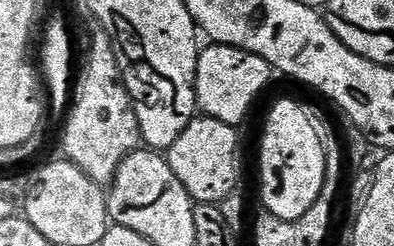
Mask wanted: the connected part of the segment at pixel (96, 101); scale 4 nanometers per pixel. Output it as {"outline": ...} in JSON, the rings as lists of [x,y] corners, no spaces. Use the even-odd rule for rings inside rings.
{"outline":[[[100,28],[90,38],[90,55],[86,58],[86,67],[74,86],[74,103],[70,106],[70,115],[66,118],[66,127],[62,130],[62,146],[66,149],[65,157],[87,174],[92,181],[99,184],[109,184],[114,180],[116,168],[133,150],[139,149],[142,142],[140,124],[136,120],[134,105],[122,83],[122,73],[116,60],[116,52],[108,32]]]}

